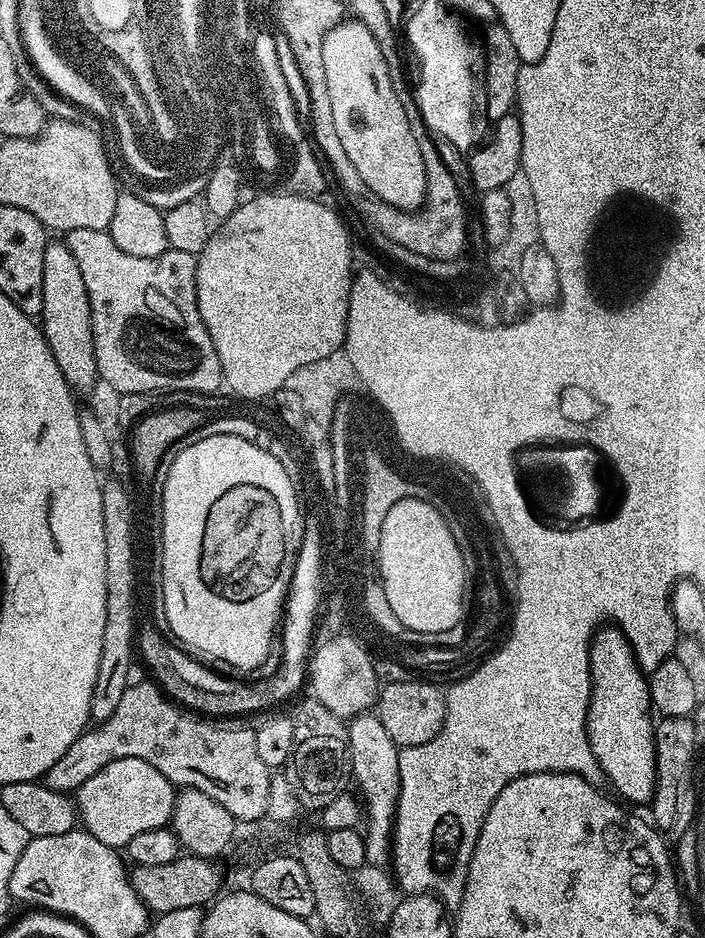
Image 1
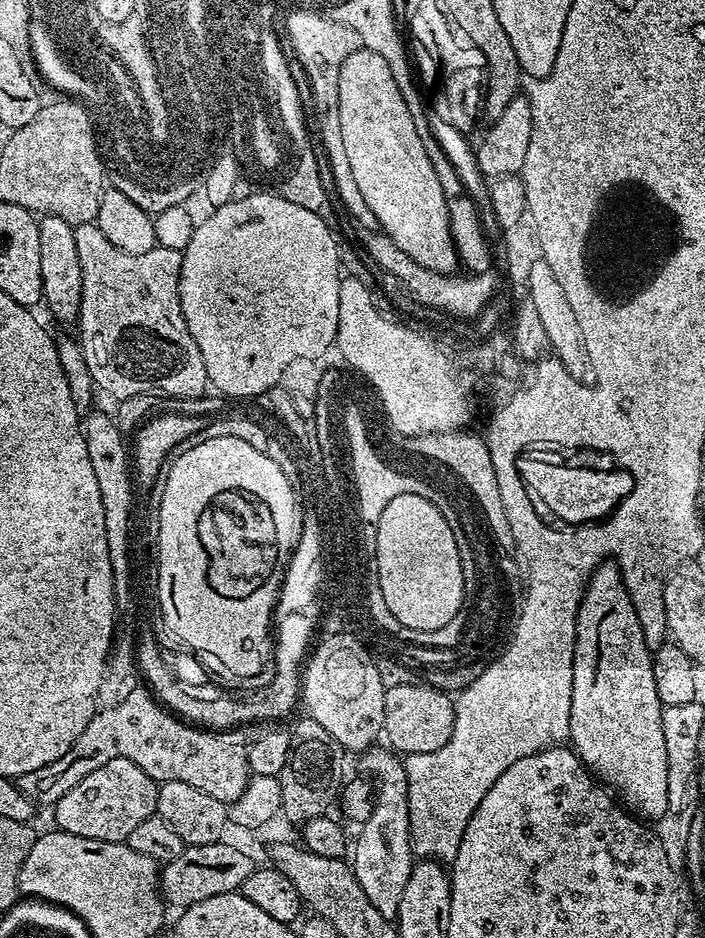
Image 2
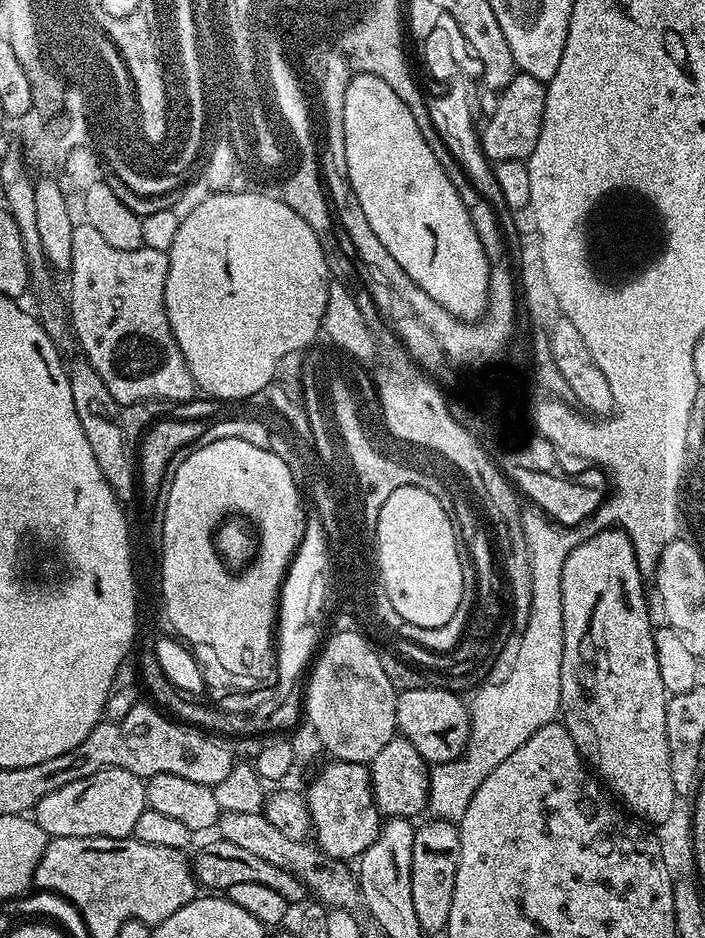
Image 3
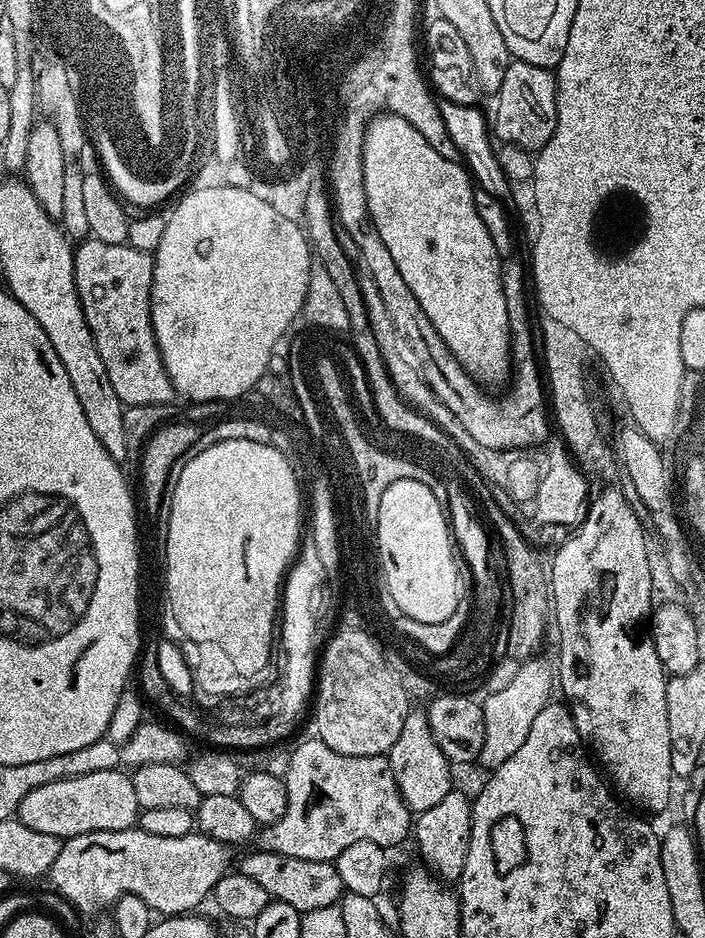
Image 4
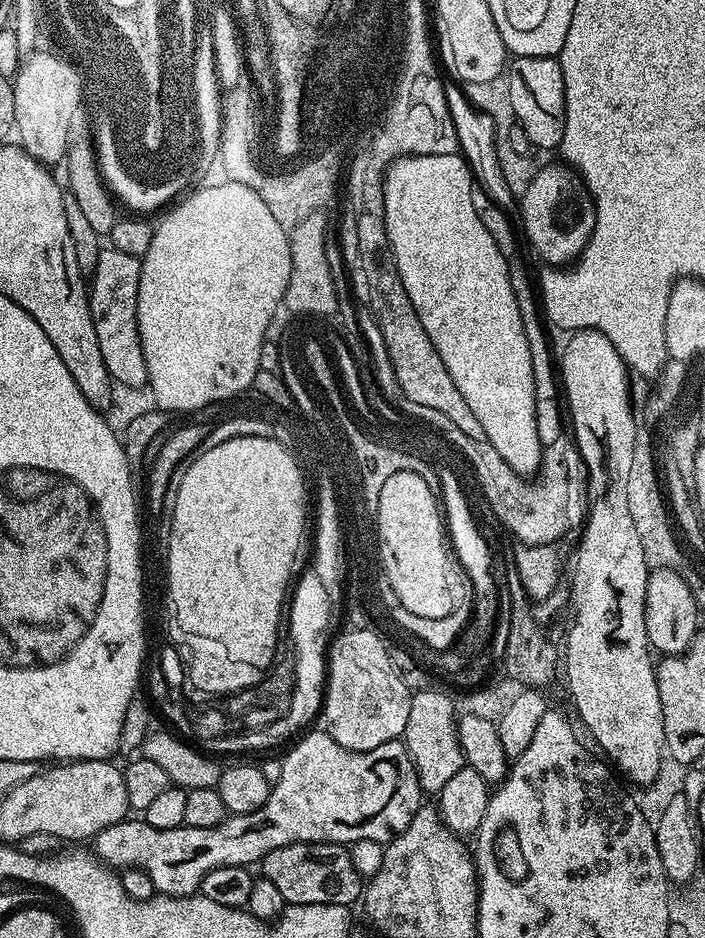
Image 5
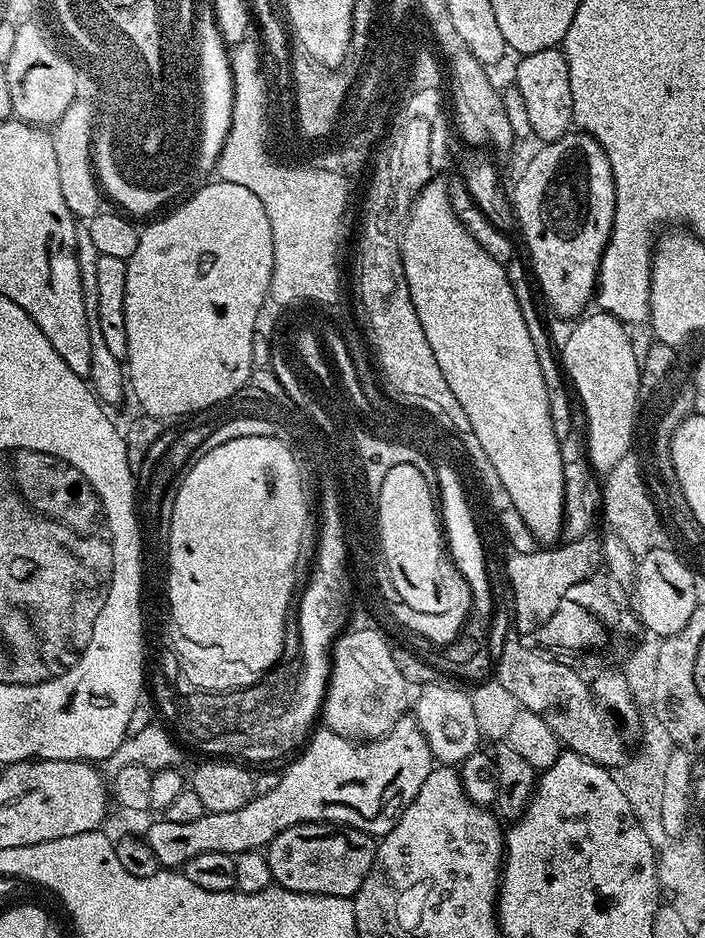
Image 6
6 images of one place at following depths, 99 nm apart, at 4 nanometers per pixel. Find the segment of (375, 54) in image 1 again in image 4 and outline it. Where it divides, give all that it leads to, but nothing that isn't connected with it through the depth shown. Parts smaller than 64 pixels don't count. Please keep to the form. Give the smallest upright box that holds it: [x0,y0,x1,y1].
[364,114,513,386]

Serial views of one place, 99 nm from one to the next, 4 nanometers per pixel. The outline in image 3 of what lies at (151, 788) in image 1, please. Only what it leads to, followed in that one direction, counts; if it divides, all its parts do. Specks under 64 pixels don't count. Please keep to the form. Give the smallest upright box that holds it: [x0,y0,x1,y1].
[34,768,146,838]

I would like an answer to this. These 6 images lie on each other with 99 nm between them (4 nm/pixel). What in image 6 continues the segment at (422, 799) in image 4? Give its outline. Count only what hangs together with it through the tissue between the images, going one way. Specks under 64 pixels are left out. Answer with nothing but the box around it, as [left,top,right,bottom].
[414,681,482,766]

